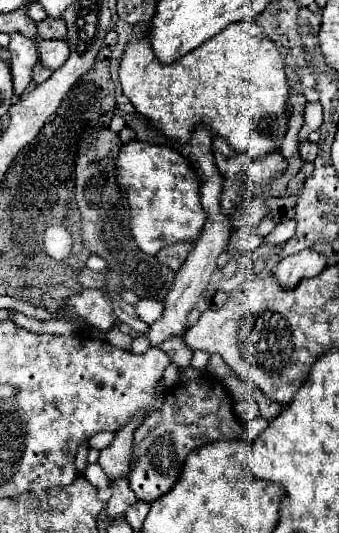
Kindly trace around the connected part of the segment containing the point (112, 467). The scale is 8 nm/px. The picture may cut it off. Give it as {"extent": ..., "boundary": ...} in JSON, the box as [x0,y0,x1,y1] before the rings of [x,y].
{"extent":[98,415,144,479],"boundary":[[[136,415],[136,419],[132,419],[132,423],[128,423],[128,427],[122,427],[114,435],[112,443],[100,451],[98,465],[108,473],[110,479],[118,479],[118,477],[124,477],[128,473],[130,461],[132,461],[134,431],[142,421],[144,419],[140,419],[140,415]]]}

